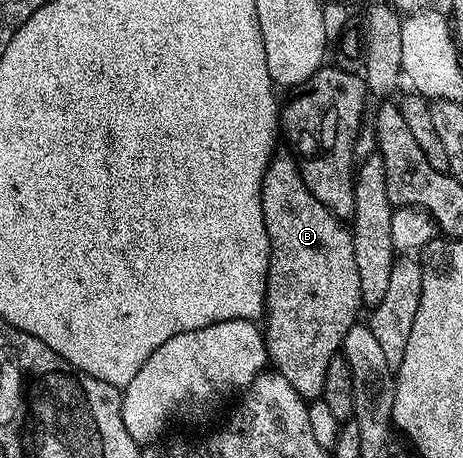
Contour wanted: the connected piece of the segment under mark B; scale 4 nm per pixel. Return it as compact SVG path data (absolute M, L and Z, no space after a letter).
M273 157L266 168L262 180L262 216L266 236L270 240L268 257L268 287L266 288L266 313L262 319L264 343L268 349L269 363L276 373L286 376L305 400L316 400L323 395L326 384L326 368L330 360L341 353L346 332L357 325L362 309L362 284L359 283L359 270L354 260L352 231L341 219L328 211L306 188L306 180L300 175L300 165L295 157Z

